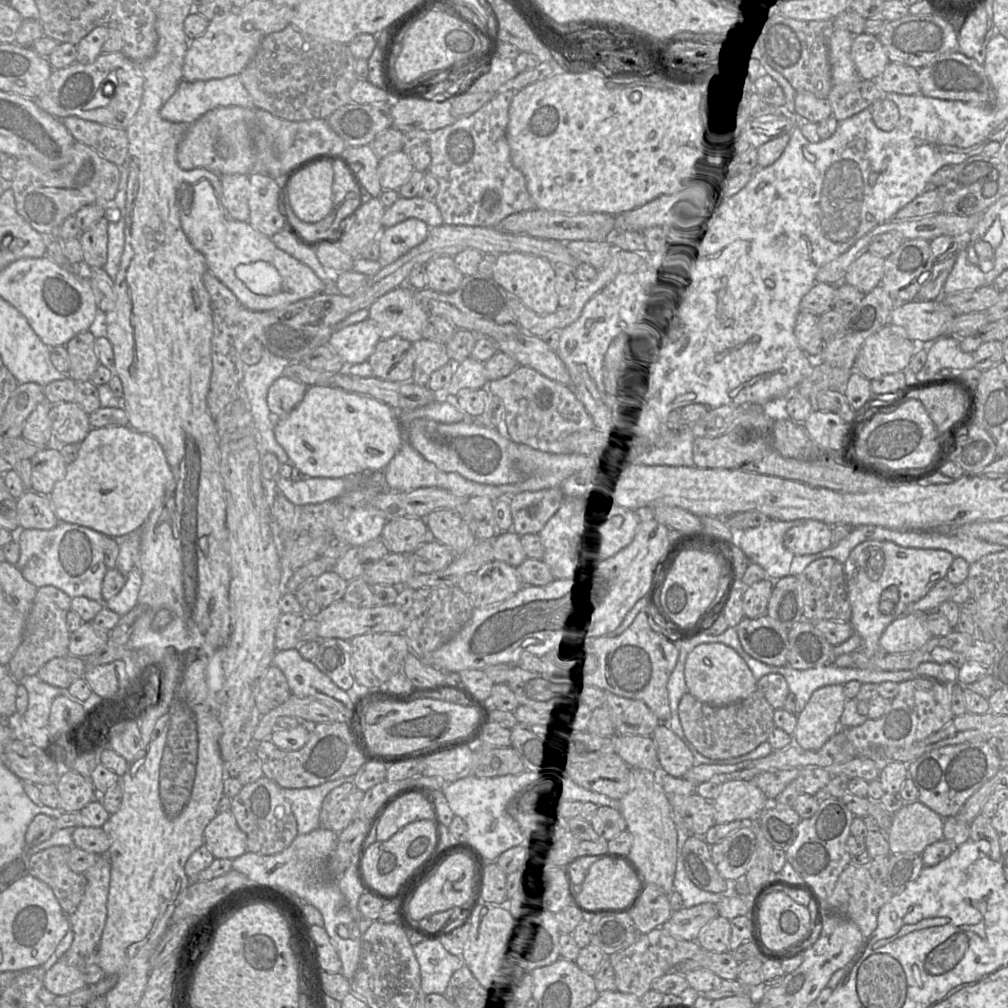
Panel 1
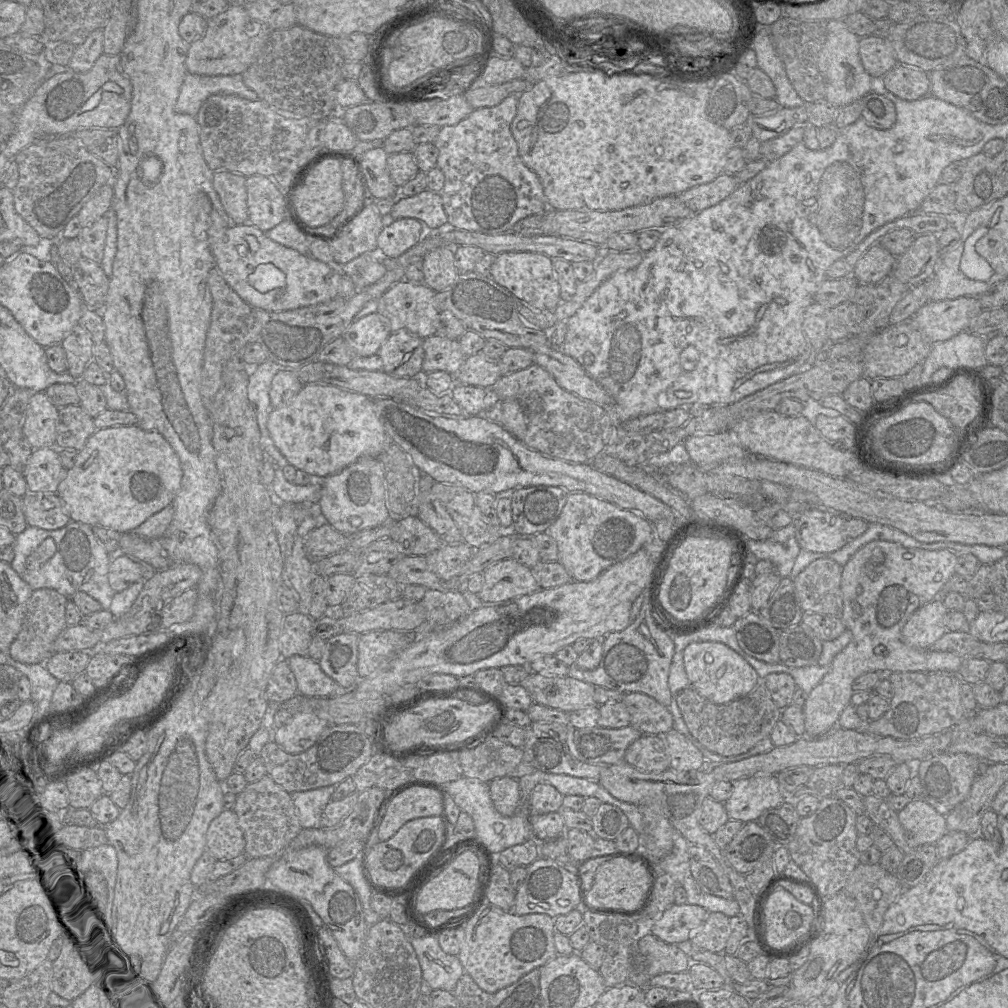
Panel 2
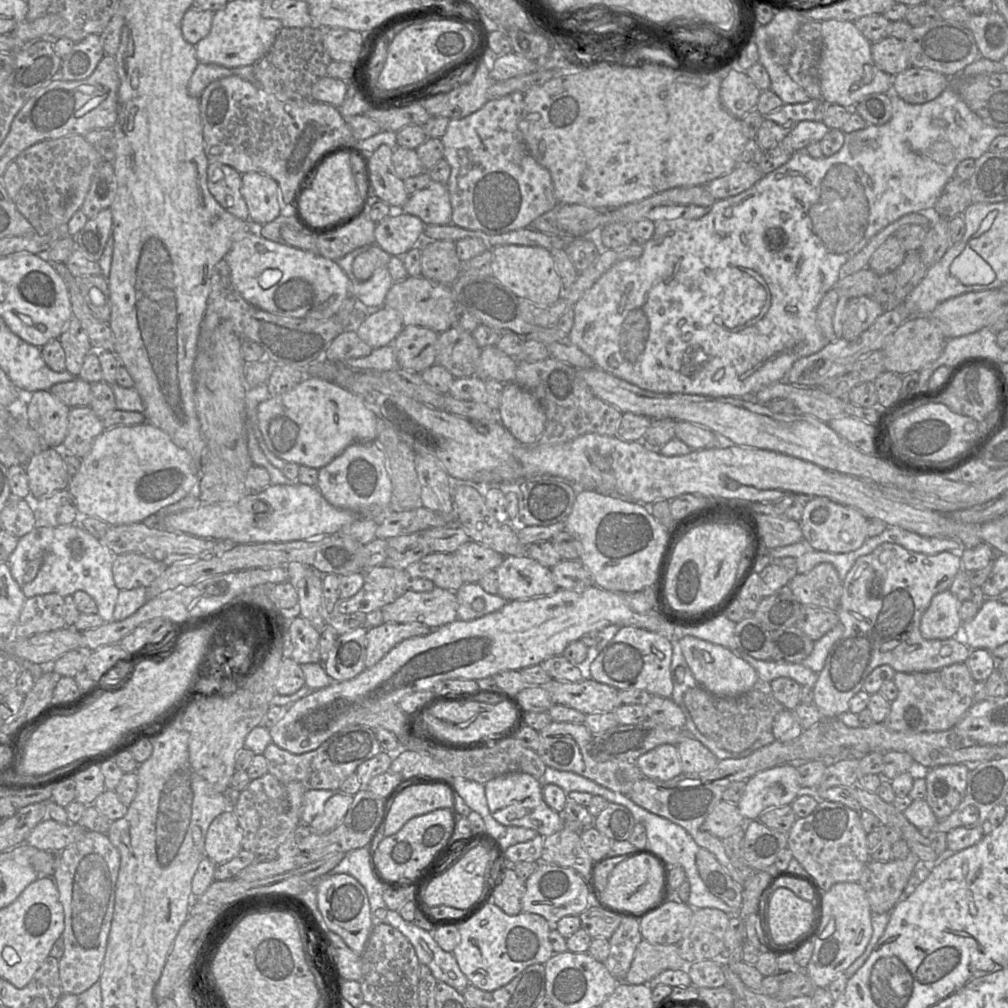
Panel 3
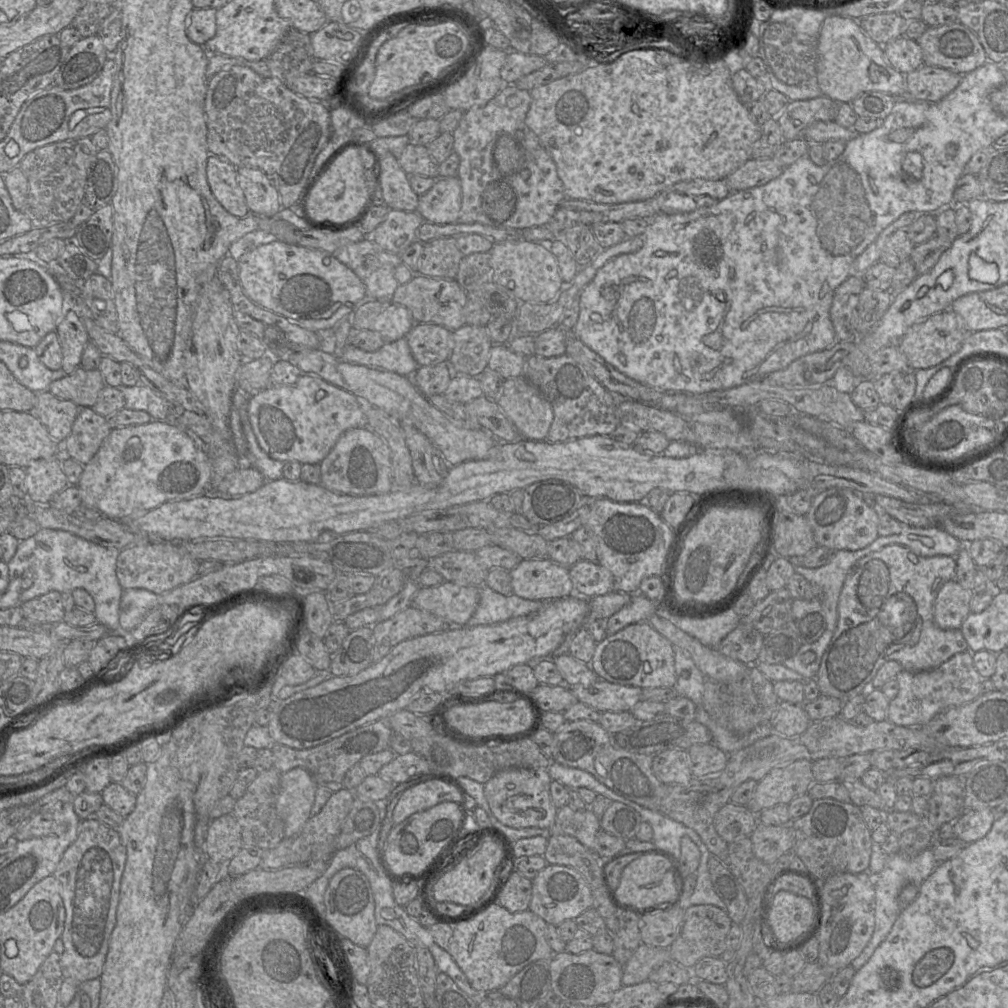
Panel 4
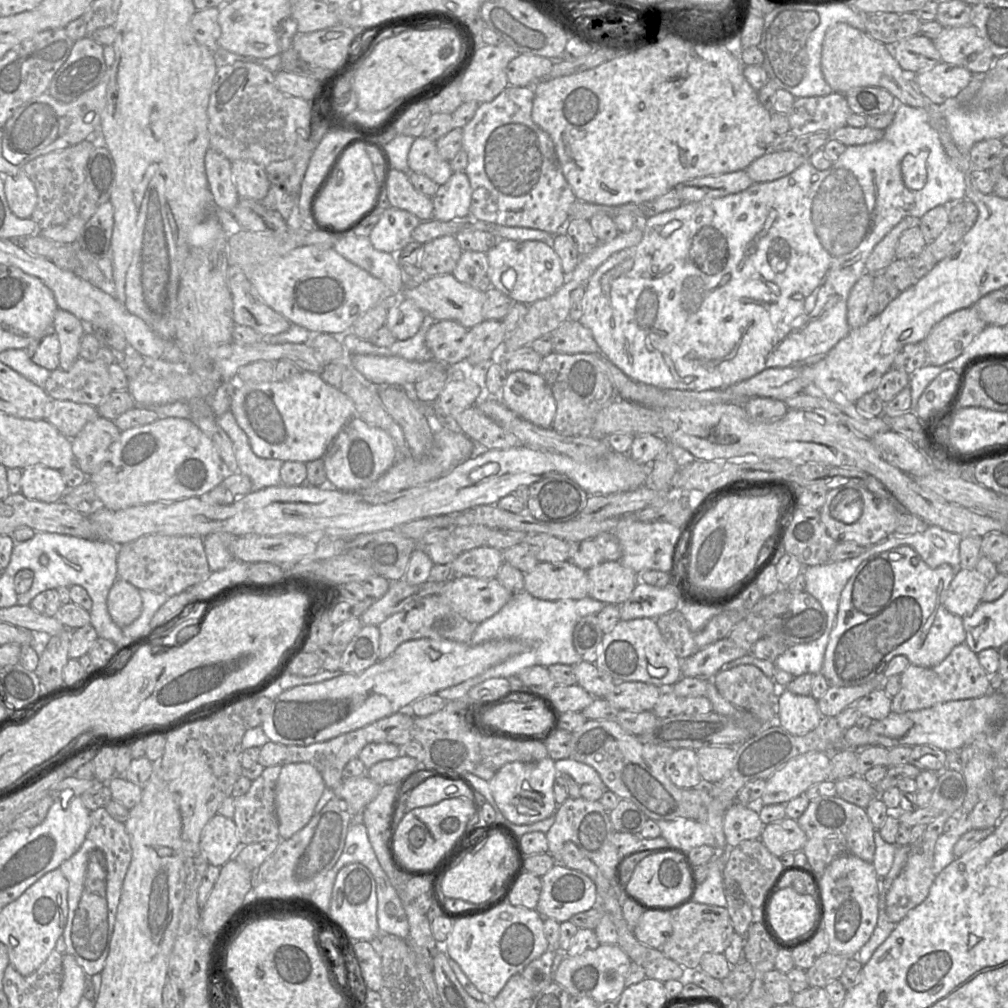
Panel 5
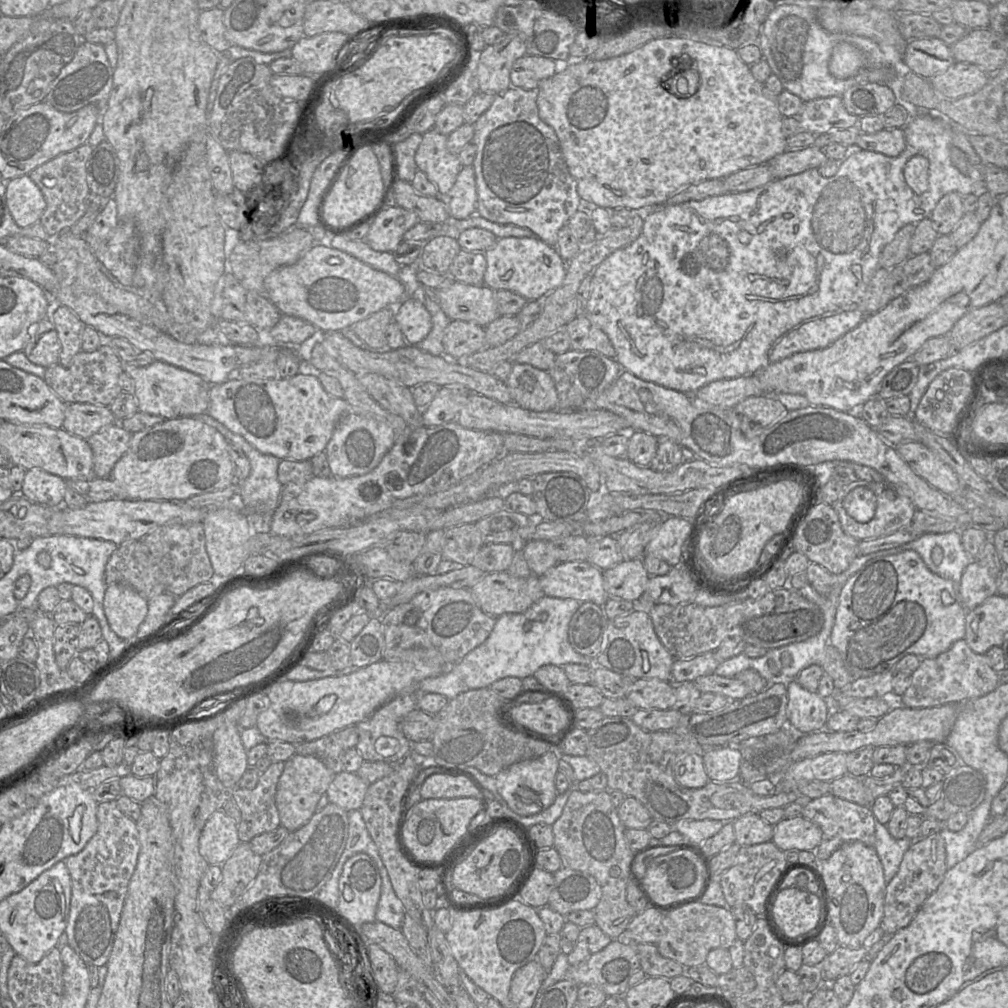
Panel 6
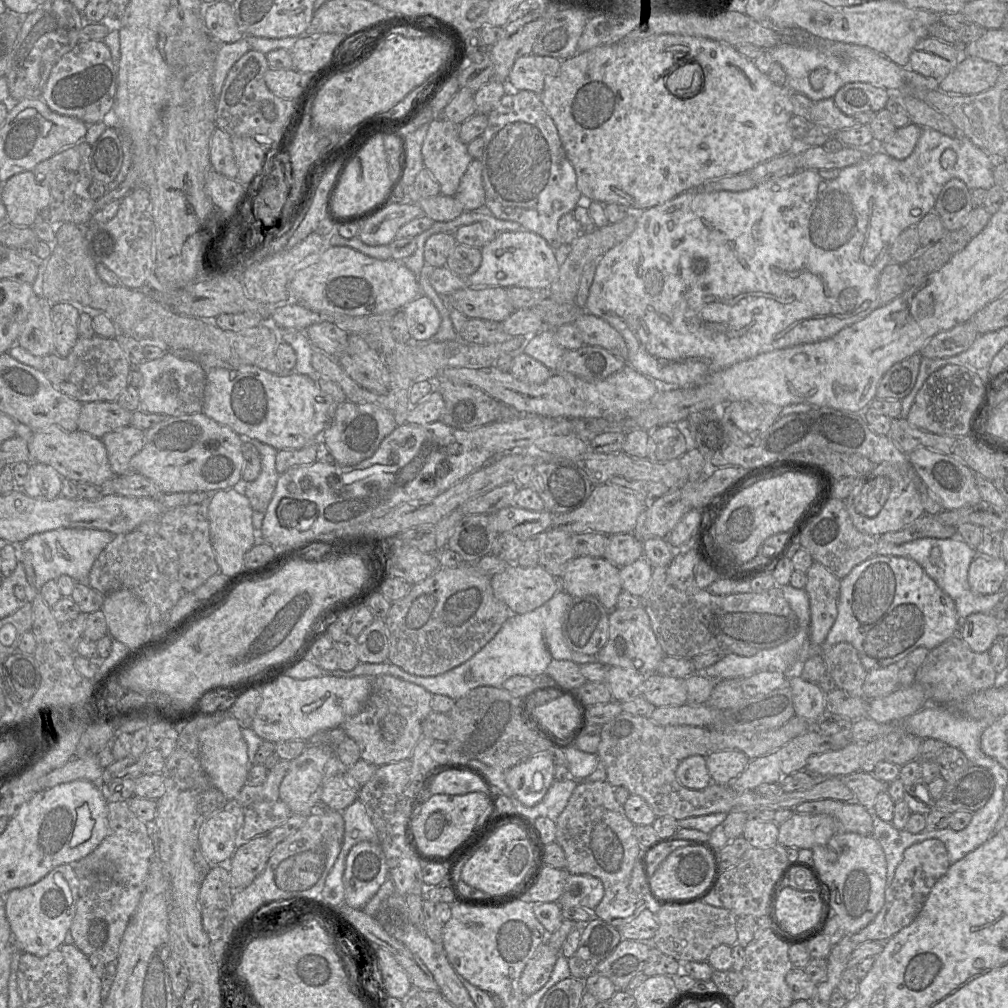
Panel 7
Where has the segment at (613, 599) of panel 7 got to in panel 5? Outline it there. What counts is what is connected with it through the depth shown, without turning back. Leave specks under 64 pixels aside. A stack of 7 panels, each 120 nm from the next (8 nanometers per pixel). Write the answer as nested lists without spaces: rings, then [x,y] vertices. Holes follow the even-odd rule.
[[[569,561],[538,562],[532,571],[524,574],[524,591],[540,600],[583,599],[588,597],[588,585],[587,572]]]

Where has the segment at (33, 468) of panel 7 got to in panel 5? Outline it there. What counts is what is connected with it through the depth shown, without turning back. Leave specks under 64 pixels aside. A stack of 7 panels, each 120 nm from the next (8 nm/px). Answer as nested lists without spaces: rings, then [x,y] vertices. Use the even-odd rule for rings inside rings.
[[[40,464],[23,470],[21,478],[21,493],[28,499],[45,503],[60,501],[68,487],[62,473]]]

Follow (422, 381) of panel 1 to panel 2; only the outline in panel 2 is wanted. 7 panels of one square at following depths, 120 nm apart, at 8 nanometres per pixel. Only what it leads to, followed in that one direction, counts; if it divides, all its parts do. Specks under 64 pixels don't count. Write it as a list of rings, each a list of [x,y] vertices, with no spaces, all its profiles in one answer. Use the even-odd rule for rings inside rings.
[[[437,335],[424,338],[423,349],[423,375],[434,371],[445,371],[454,376],[467,358],[462,353],[458,340]]]

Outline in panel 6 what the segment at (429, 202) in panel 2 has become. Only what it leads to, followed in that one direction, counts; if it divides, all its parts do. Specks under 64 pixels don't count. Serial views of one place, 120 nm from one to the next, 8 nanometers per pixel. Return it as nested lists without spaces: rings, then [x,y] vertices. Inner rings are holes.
[[[462,166],[450,191],[439,195],[451,221],[466,219],[477,213],[477,189],[473,166]]]

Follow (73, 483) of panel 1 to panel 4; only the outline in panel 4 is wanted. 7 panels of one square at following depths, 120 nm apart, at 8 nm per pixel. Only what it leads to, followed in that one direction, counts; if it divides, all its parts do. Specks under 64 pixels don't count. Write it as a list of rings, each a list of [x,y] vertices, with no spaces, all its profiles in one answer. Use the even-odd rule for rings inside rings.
[[[152,420],[147,424],[112,429],[94,457],[83,466],[77,487],[81,492],[83,505],[98,510],[104,517],[119,520],[143,514],[168,501],[203,494],[210,488],[211,479],[209,457],[195,444],[186,428]]]

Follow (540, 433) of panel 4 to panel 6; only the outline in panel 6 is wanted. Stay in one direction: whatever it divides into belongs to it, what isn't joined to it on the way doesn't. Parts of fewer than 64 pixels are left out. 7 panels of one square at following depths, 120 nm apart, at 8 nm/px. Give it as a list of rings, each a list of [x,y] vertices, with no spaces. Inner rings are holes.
[[[513,363],[505,383],[513,403],[519,407],[535,412],[557,409],[556,386],[548,371],[529,364]]]

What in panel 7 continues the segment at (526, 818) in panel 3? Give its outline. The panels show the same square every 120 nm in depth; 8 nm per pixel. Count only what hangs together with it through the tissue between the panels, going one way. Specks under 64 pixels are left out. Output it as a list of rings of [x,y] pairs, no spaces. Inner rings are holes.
[[[540,752],[505,771],[505,781],[519,802],[534,806],[555,781],[554,769],[548,752]]]

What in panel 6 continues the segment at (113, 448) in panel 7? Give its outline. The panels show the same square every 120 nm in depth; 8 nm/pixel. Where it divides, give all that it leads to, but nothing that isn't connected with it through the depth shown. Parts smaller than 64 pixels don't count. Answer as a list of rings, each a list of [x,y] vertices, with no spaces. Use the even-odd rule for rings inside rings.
[[[117,422],[87,439],[93,453],[96,477],[110,477],[115,464],[128,450],[131,437],[132,433]]]

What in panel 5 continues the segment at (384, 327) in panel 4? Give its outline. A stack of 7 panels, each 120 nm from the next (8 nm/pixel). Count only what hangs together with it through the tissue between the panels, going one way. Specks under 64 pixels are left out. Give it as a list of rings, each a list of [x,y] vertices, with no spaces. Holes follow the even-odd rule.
[[[400,298],[398,304],[389,310],[385,326],[396,340],[407,340],[418,332],[425,315],[413,301]]]

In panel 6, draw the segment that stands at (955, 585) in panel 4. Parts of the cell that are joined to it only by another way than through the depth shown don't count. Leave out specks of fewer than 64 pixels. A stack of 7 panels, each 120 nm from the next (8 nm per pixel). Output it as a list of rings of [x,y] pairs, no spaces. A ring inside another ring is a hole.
[[[971,560],[963,571],[958,589],[959,602],[966,611],[997,594],[998,576],[992,575],[977,560]]]

